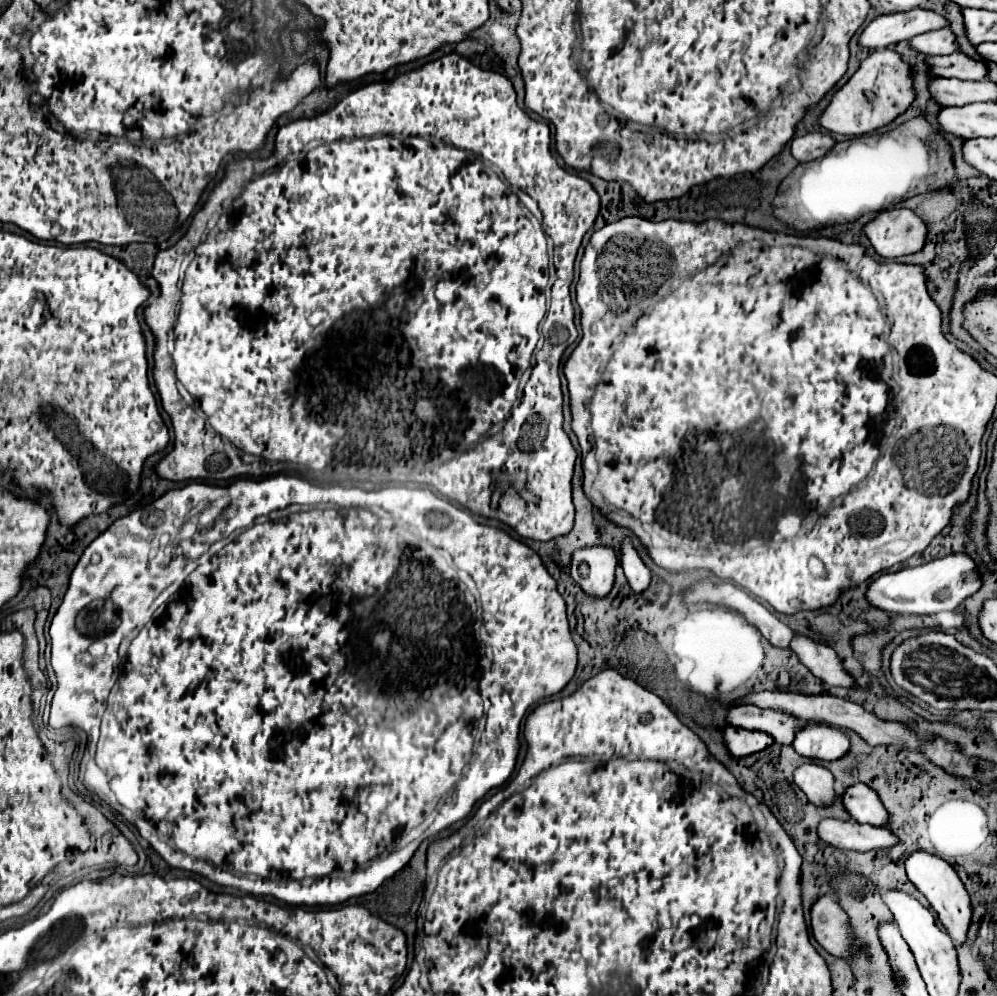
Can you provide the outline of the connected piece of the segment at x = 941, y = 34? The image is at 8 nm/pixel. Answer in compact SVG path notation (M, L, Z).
M941 28L941 30L925 32L921 36L913 36L913 40L909 40L909 48L933 56L933 54L951 54L957 50L957 44L955 44L955 36L947 28Z

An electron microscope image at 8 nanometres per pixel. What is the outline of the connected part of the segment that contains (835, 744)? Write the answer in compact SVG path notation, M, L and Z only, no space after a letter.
M805 724L795 732L791 746L805 758L837 760L849 750L849 736L825 724Z

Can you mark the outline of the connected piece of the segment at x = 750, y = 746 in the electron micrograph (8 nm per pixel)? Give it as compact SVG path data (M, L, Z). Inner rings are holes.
M725 728L723 730L723 740L727 746L727 752L733 758L743 758L753 752L759 752L761 748L767 748L773 738L765 736L765 732L749 732L743 728Z

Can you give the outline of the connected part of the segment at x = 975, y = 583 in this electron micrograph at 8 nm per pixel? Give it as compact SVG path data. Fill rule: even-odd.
M951 554L917 568L903 568L893 574L883 574L869 582L865 600L877 610L891 614L937 614L941 610L955 610L965 598L975 594L981 586L981 578L975 570L975 562L965 554Z

